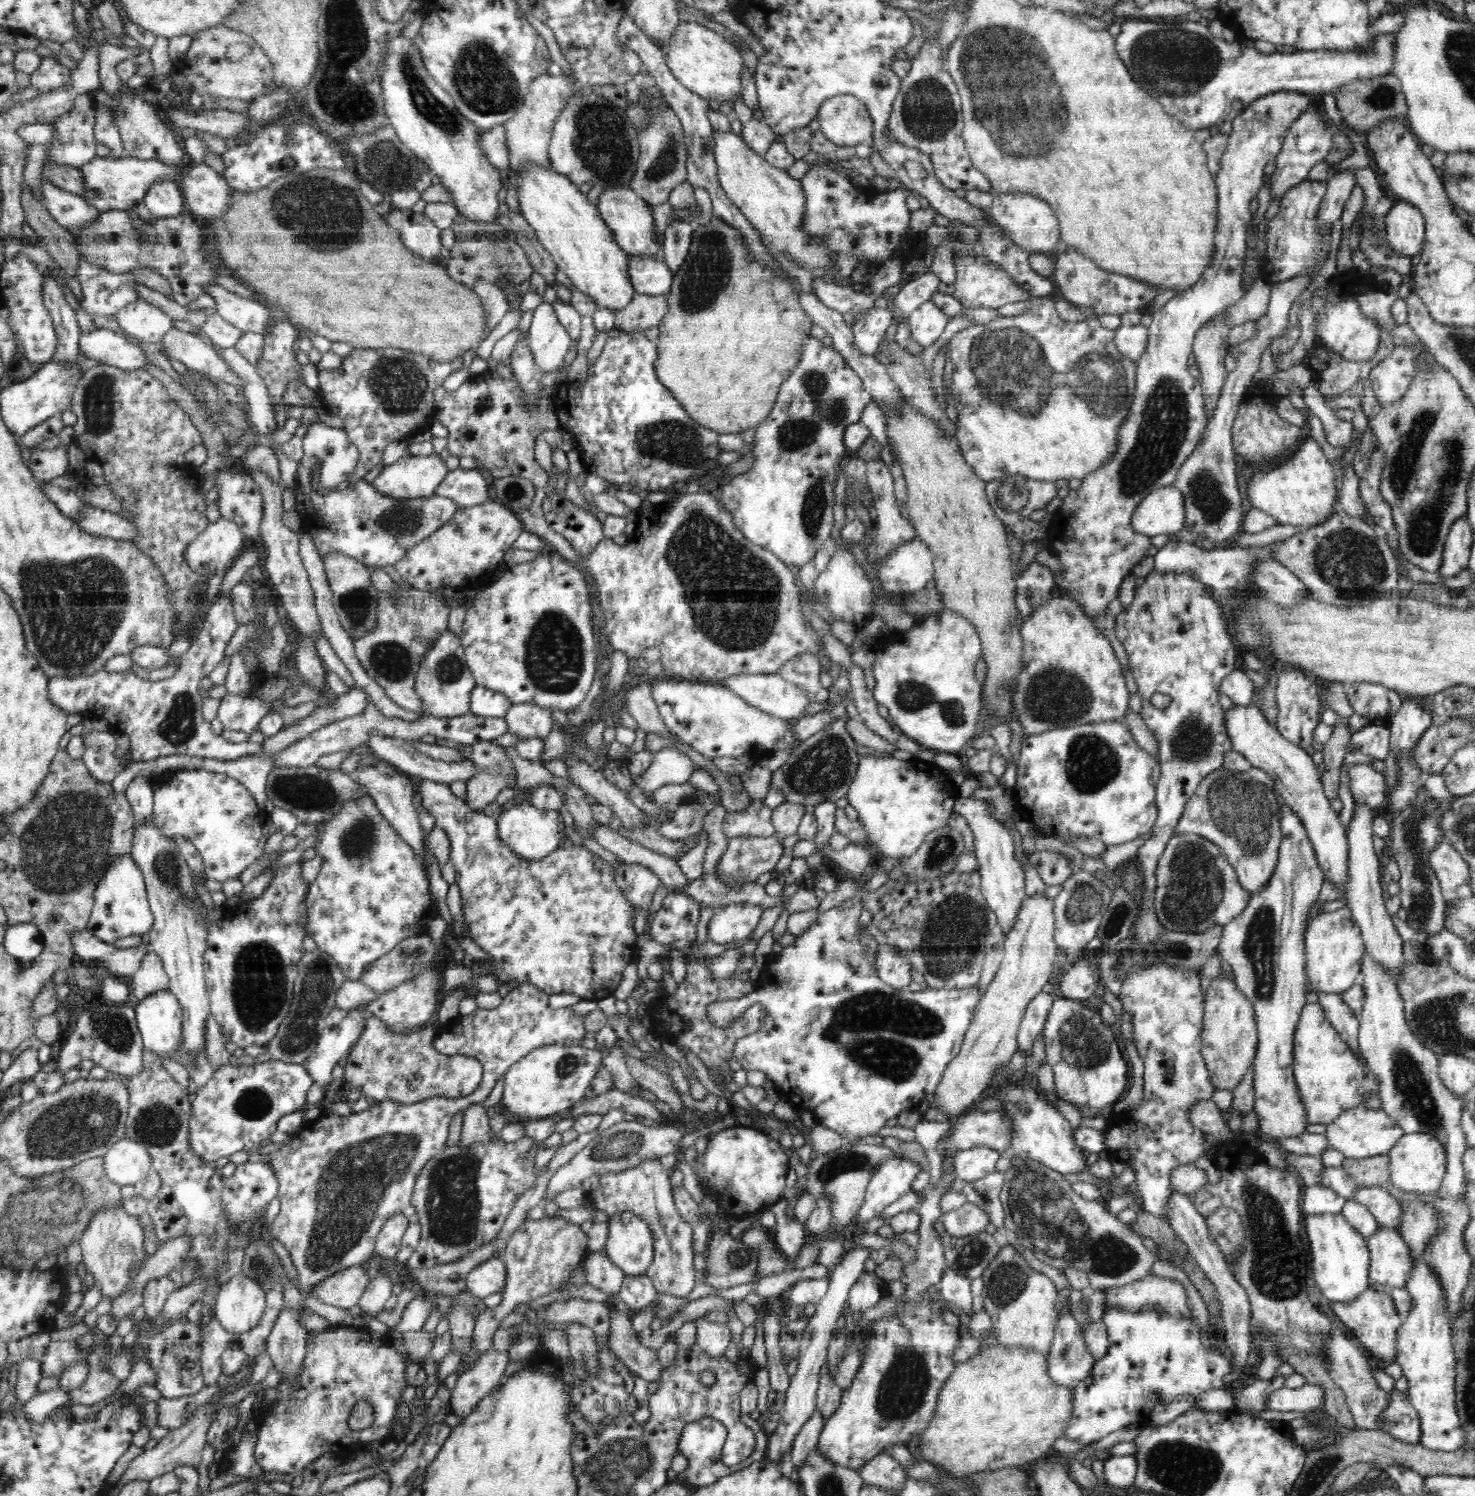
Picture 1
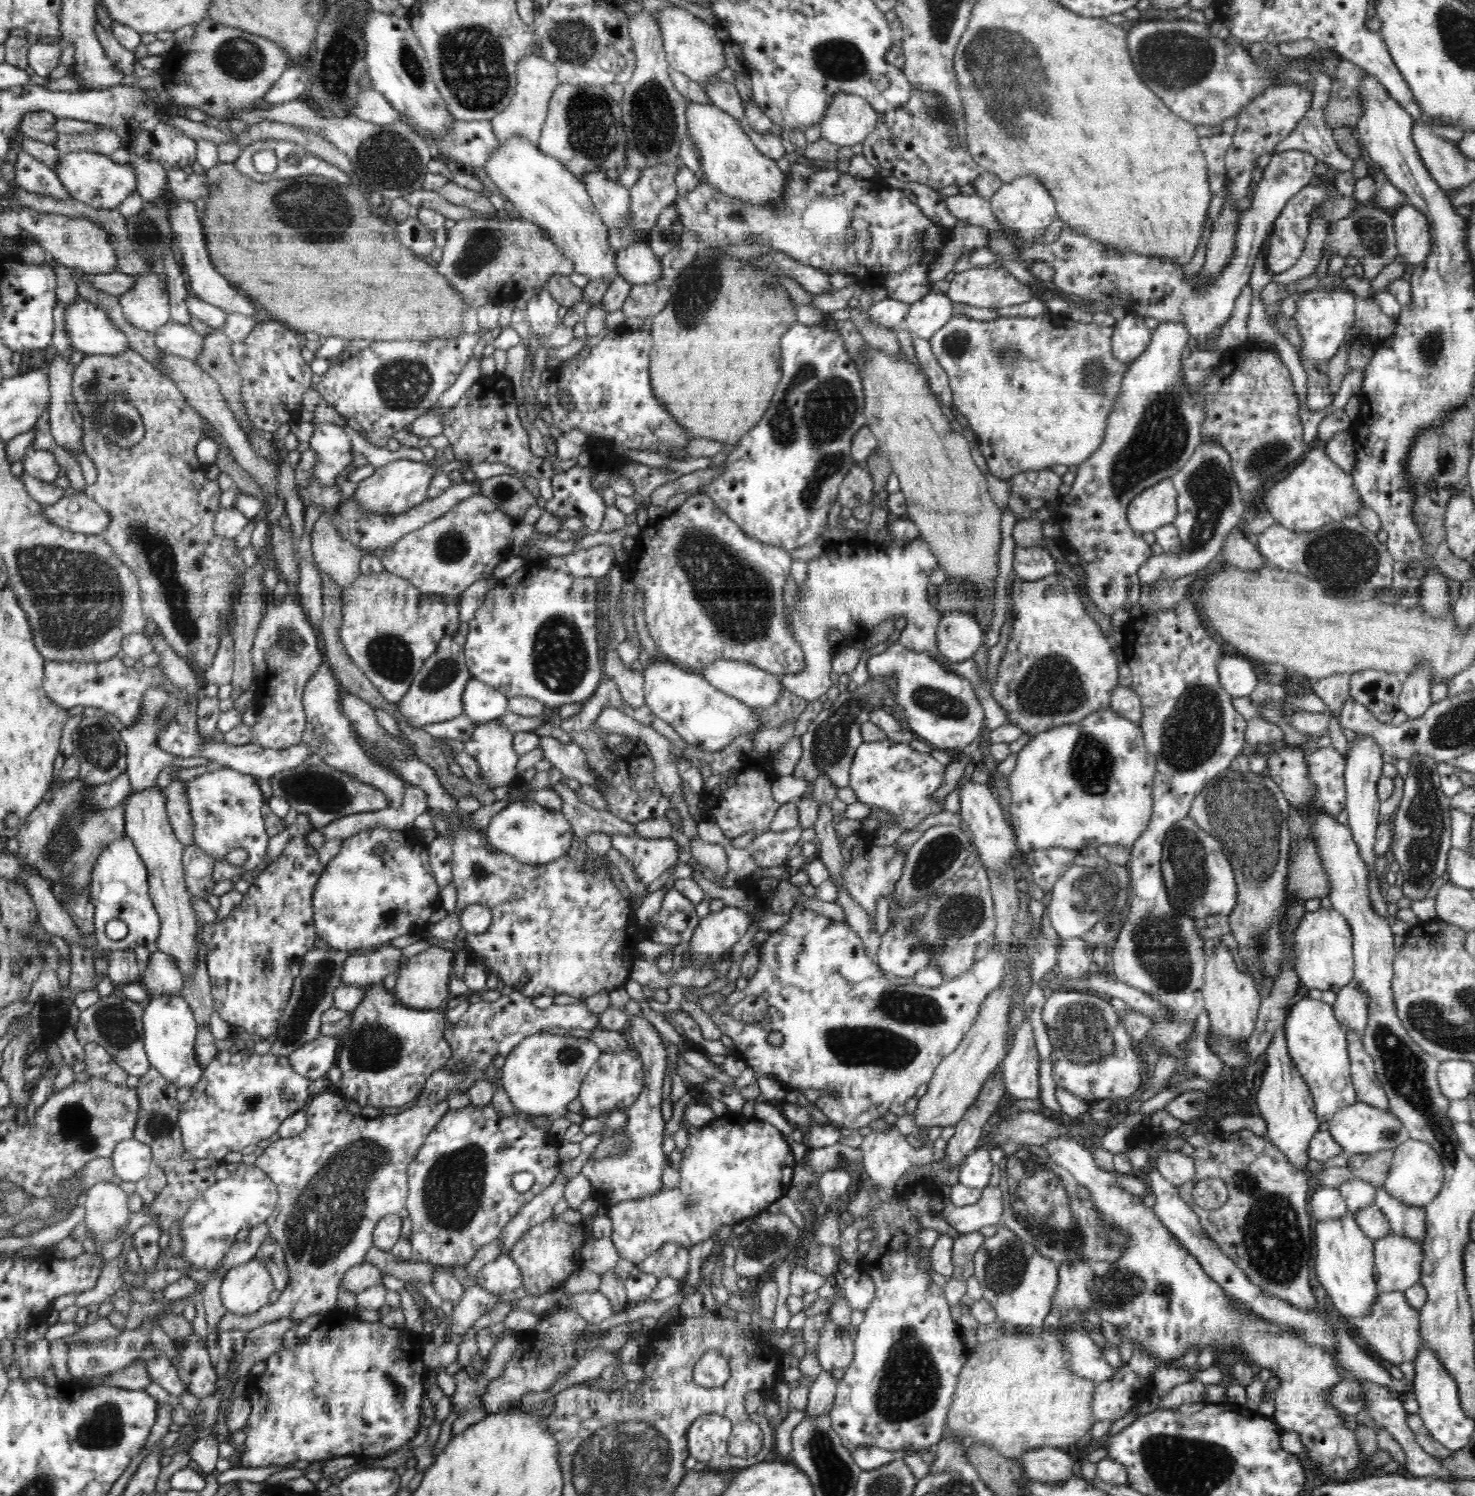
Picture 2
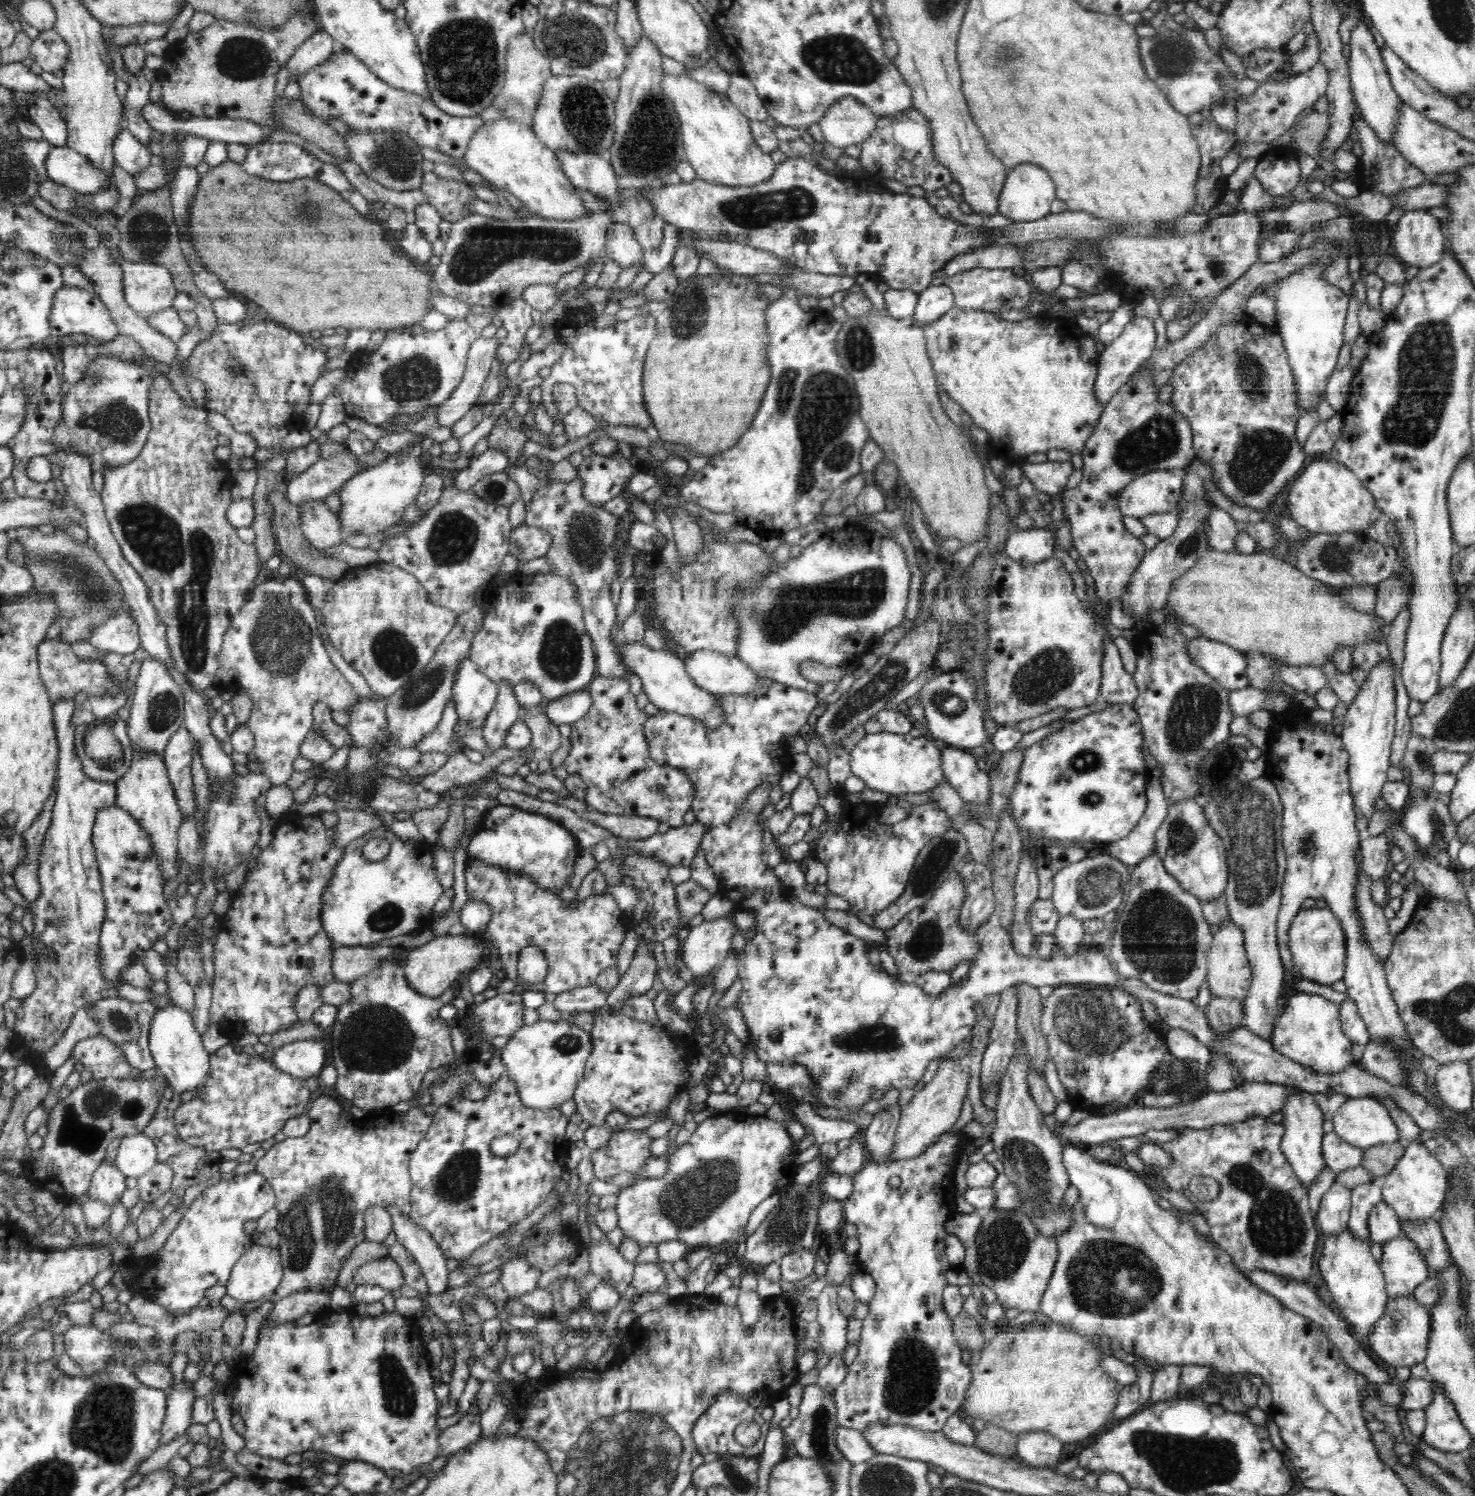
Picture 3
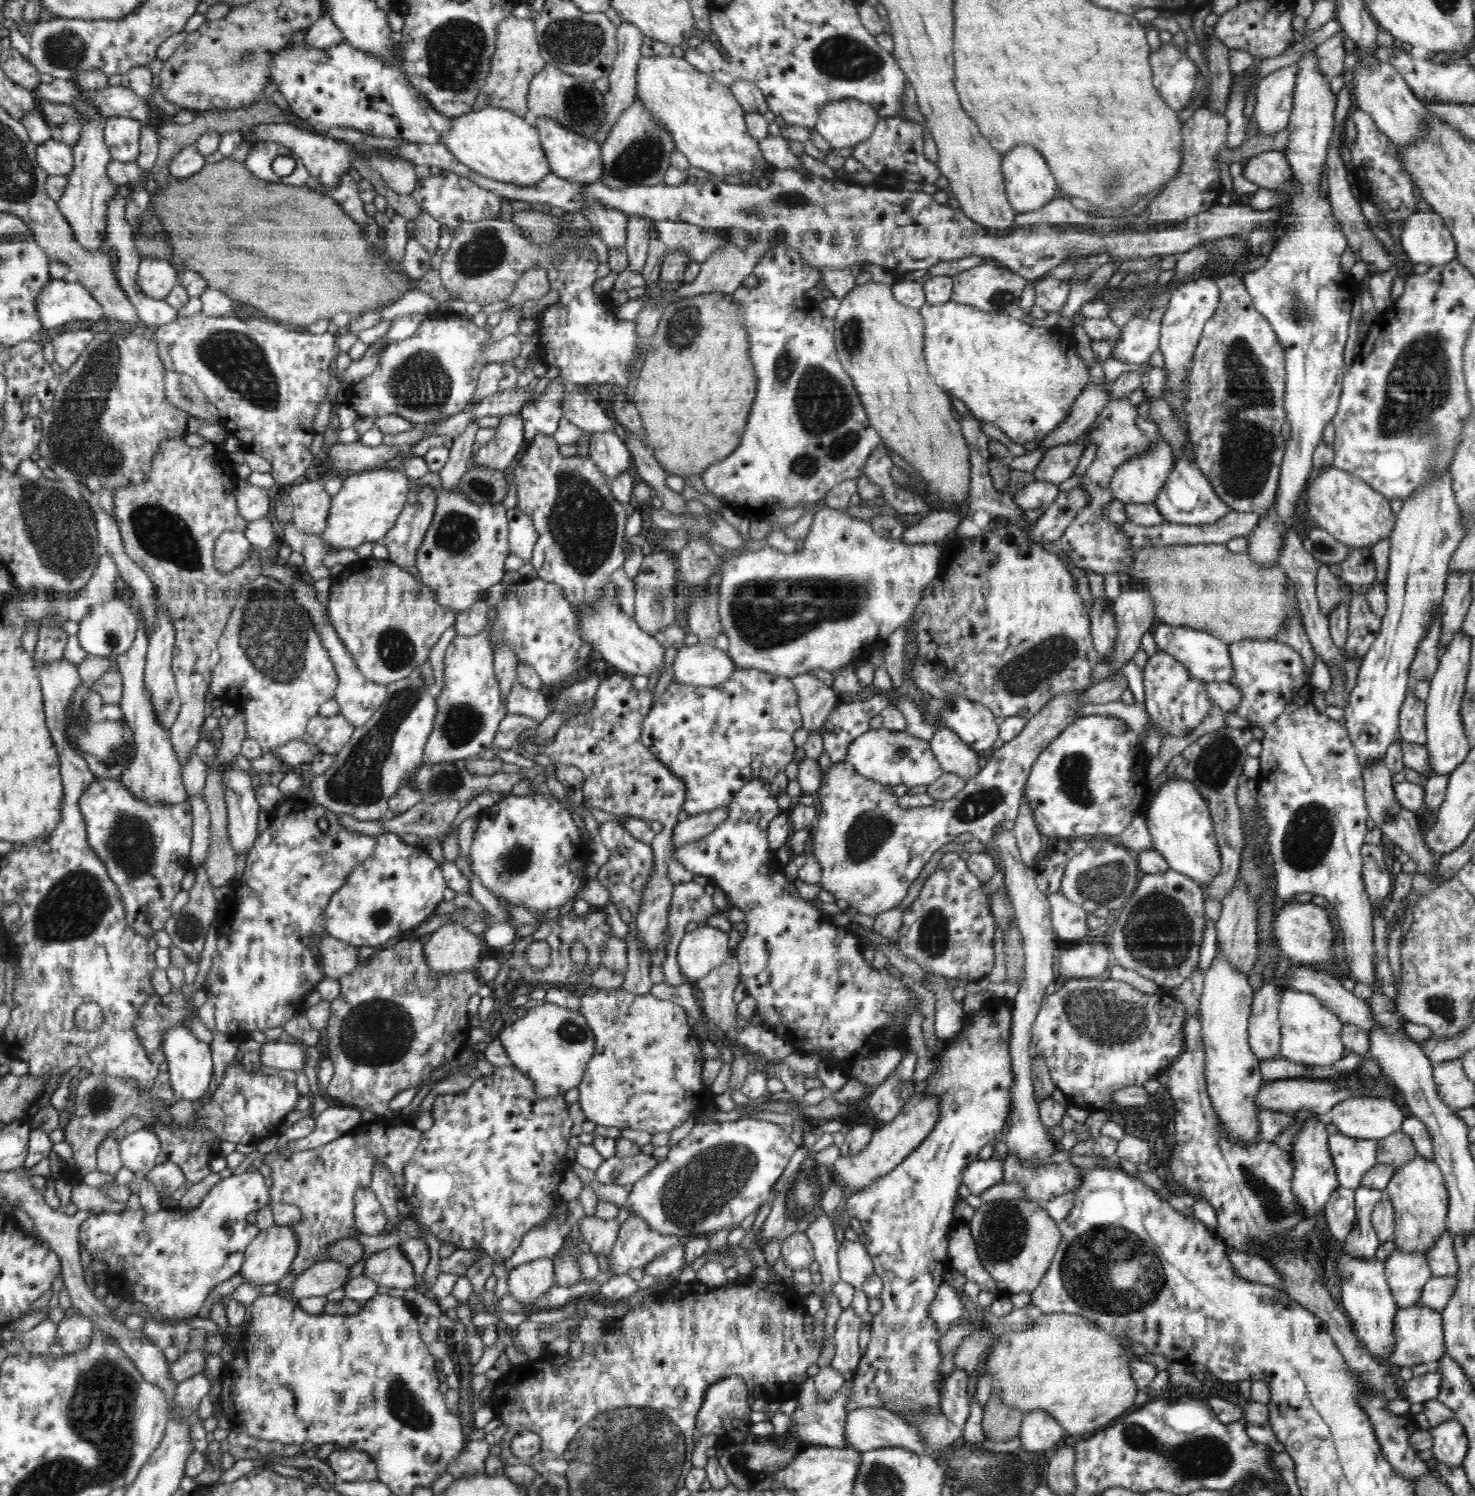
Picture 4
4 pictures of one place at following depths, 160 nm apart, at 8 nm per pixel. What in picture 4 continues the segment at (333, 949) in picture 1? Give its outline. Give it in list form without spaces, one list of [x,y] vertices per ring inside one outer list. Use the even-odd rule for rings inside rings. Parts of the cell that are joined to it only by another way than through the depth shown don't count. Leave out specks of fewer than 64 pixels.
[[[394,833],[374,837],[376,846],[372,856],[353,868],[346,882],[330,897],[325,910],[326,934],[358,948],[378,947],[390,942],[390,938],[418,927],[428,916],[435,914],[438,904],[444,901],[444,890],[447,887],[441,864],[432,859],[424,847],[406,844],[400,835]]]

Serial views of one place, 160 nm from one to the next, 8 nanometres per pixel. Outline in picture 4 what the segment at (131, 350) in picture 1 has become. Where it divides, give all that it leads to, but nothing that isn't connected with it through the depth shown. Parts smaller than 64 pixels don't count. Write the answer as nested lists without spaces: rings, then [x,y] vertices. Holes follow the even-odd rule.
[[[52,279],[36,298],[38,317],[44,331],[76,322],[102,320],[102,305],[78,282]]]

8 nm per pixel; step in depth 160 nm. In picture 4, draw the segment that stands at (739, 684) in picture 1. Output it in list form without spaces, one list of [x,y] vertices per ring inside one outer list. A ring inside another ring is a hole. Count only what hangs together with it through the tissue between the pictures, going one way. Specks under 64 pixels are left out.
[[[702,642],[684,645],[676,654],[671,667],[678,683],[718,687],[738,670],[727,652]]]

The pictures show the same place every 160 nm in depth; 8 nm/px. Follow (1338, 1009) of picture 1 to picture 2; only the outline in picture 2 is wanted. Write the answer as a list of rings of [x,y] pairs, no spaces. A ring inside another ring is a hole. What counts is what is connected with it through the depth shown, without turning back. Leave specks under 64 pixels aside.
[[[1346,1030],[1347,1051],[1350,1055],[1350,1076],[1360,1102],[1389,1112],[1388,1097],[1375,1073],[1373,1058],[1364,1048],[1361,1034]]]

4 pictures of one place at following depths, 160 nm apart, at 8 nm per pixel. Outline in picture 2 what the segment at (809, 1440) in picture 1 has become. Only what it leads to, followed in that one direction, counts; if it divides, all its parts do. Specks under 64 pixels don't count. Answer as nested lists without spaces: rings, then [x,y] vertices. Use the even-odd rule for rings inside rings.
[[[822,1370],[818,1378],[809,1386],[809,1399],[805,1408],[805,1416],[818,1418],[829,1414],[835,1401],[839,1381],[832,1377],[830,1371]]]

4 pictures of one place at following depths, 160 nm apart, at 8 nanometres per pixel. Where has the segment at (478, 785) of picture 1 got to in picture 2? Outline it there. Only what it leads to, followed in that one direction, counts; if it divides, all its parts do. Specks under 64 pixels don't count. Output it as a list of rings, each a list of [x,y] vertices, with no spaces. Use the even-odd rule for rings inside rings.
[[[498,719],[474,728],[464,752],[472,756],[480,767],[481,779],[476,783],[488,789],[509,786],[518,772],[519,755],[513,750],[514,735],[504,729]]]

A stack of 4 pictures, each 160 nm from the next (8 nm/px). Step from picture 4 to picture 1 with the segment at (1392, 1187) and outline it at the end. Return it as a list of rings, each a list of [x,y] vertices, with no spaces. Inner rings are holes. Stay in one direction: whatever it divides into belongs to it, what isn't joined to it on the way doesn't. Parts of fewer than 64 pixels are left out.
[[[1424,1132],[1404,1133],[1387,1154],[1391,1161],[1389,1179],[1394,1187],[1420,1195],[1438,1192],[1447,1169],[1446,1150],[1438,1137]]]

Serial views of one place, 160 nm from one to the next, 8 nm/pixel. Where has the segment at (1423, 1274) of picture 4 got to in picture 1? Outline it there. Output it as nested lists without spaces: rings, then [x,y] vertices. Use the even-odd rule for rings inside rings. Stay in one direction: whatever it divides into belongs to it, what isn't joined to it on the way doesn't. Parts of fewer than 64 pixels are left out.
[[[1381,1226],[1366,1242],[1370,1253],[1370,1282],[1385,1285],[1388,1289],[1405,1288],[1413,1260],[1397,1230]]]

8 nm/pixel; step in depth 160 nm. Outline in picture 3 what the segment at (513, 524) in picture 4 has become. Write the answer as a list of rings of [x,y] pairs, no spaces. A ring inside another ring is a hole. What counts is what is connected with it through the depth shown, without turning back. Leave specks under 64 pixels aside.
[[[518,526],[510,532],[509,553],[521,561],[546,556],[552,546],[552,535],[535,526]]]

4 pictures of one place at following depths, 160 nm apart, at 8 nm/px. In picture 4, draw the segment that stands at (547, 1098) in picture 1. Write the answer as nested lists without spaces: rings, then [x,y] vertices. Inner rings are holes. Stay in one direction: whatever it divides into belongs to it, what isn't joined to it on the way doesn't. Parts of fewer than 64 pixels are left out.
[[[551,1002],[528,1009],[524,1017],[510,1022],[497,1036],[511,1064],[534,1080],[534,1092],[540,1098],[552,1098],[576,1088],[595,1051],[595,1036],[585,1016]]]

